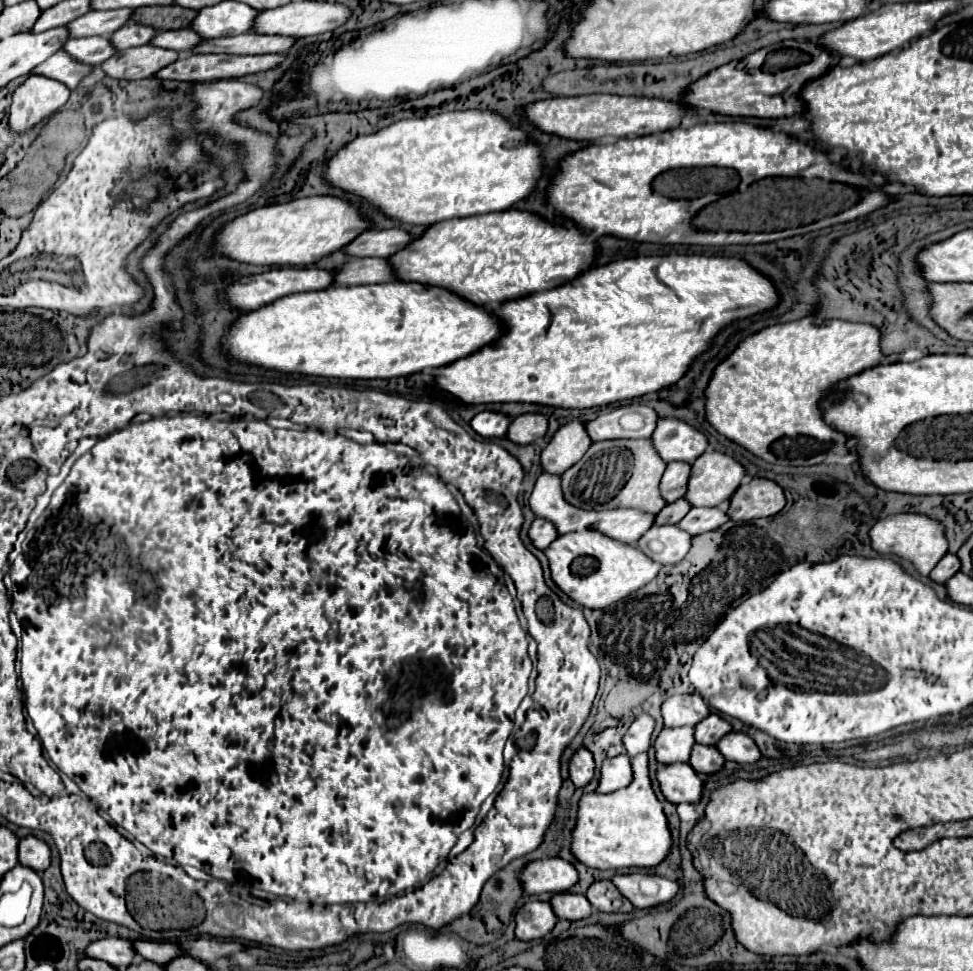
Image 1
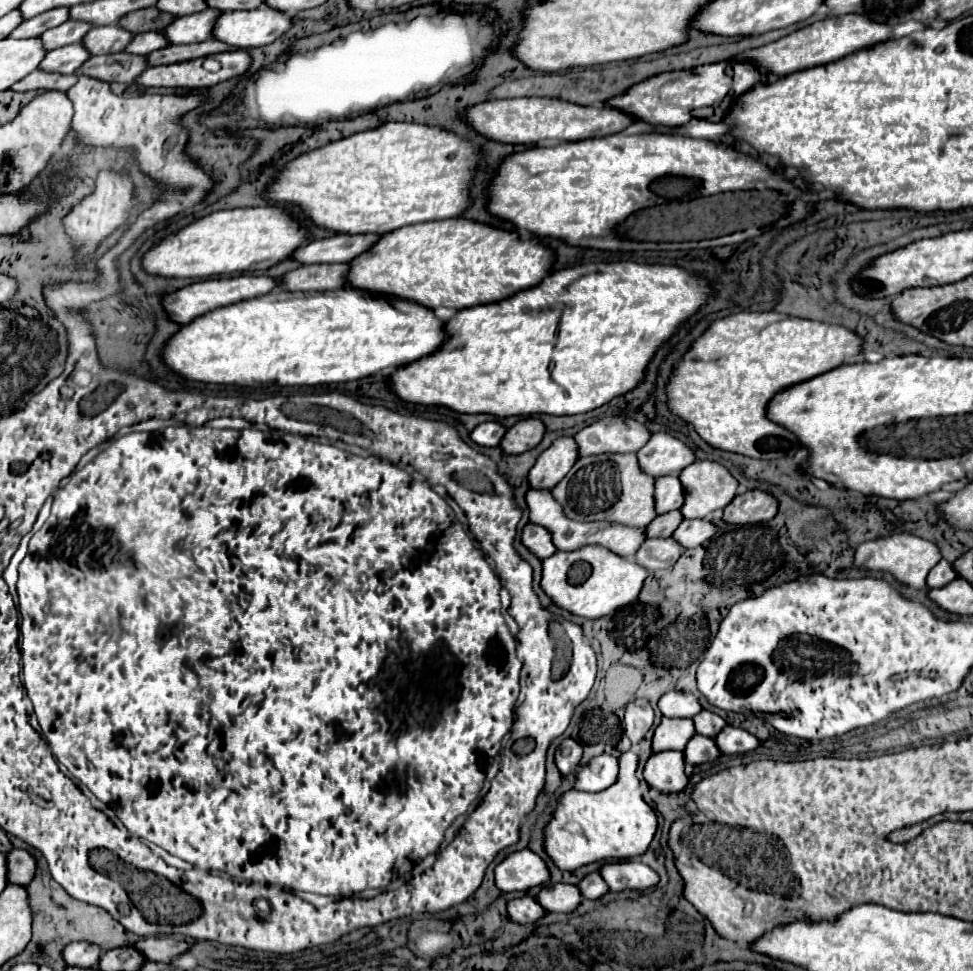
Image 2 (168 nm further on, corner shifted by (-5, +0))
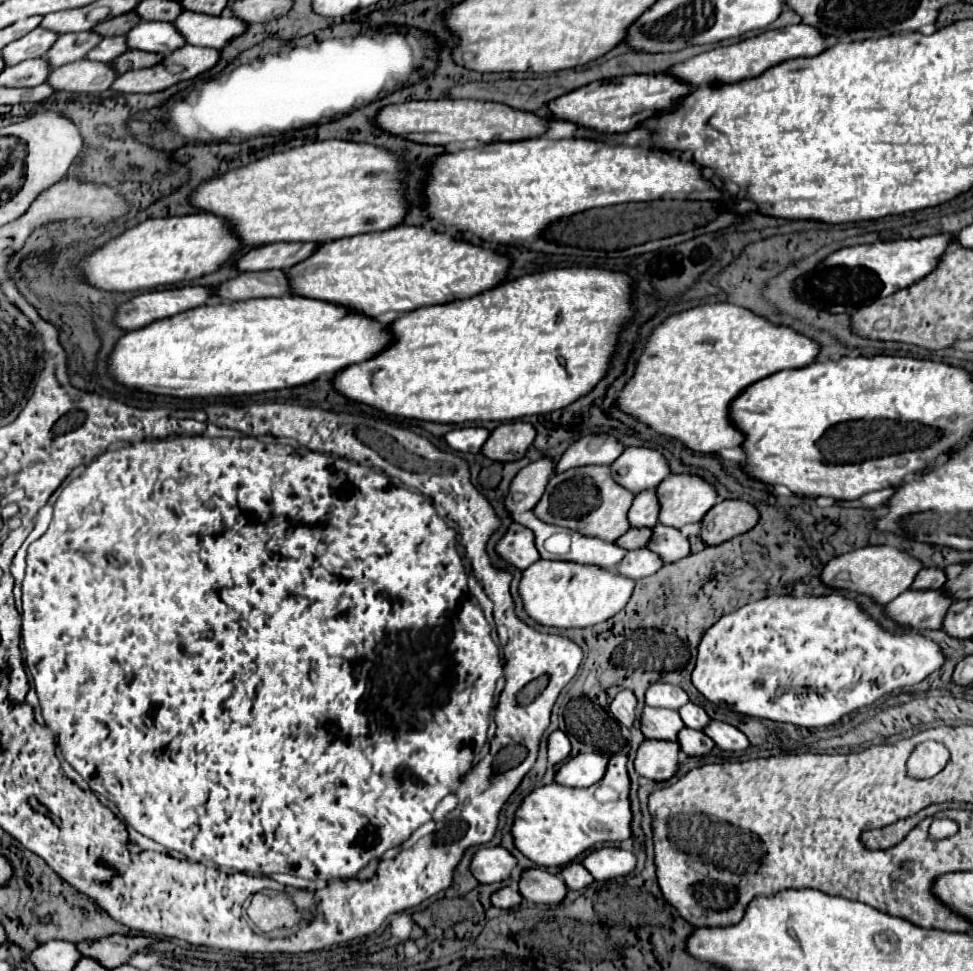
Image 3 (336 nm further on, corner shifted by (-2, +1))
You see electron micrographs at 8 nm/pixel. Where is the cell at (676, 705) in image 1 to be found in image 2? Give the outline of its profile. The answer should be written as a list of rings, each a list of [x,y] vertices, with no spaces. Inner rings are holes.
[[[670,691],[662,695],[658,701],[658,707],[664,717],[678,717],[678,719],[692,719],[702,711],[698,699],[692,693],[682,693],[682,691]]]

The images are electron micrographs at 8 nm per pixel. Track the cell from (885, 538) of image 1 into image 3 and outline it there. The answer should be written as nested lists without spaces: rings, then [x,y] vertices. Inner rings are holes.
[[[865,546],[829,560],[821,570],[821,582],[833,590],[853,590],[869,596],[875,604],[887,604],[911,586],[919,570],[921,564],[915,558],[893,546]]]

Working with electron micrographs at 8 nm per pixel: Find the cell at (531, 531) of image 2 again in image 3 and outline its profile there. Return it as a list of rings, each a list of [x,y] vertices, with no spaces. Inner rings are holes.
[[[511,524],[501,540],[495,544],[495,552],[511,566],[525,570],[539,560],[539,552],[533,542],[533,532],[521,524]]]

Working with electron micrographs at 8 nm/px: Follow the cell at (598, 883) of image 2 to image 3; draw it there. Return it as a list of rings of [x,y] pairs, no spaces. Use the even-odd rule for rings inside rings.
[[[575,862],[563,866],[561,876],[563,876],[563,882],[569,890],[581,890],[593,882],[593,876],[581,864],[575,864]]]

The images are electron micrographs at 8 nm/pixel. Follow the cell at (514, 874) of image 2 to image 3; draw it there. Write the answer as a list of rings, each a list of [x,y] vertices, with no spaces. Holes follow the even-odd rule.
[[[485,846],[479,848],[471,858],[471,874],[481,884],[501,882],[511,874],[515,866],[515,858],[501,846]]]

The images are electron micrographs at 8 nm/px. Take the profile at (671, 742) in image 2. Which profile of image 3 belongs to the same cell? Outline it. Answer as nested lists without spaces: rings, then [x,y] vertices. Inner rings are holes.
[[[645,706],[641,712],[641,732],[651,740],[677,740],[679,730],[685,724],[677,710],[669,708],[651,708]]]

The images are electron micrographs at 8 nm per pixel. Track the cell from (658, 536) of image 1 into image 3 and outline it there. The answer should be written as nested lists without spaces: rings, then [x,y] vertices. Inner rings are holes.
[[[639,548],[639,550],[627,552],[627,558],[623,558],[623,562],[619,562],[617,572],[631,580],[639,580],[639,578],[655,574],[661,566],[663,566],[663,562],[657,554],[653,554],[647,548]]]

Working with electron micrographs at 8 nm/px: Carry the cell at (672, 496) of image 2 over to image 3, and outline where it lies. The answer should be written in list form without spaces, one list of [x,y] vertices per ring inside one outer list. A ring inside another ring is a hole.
[[[653,490],[639,492],[633,498],[631,510],[627,512],[627,520],[631,522],[631,528],[653,528],[657,524],[659,514],[659,502],[655,498]]]

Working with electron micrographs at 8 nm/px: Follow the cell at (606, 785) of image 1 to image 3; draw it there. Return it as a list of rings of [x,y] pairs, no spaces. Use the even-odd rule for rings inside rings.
[[[577,754],[561,764],[555,774],[555,780],[563,786],[587,788],[603,778],[605,768],[607,758],[603,758],[601,754]]]

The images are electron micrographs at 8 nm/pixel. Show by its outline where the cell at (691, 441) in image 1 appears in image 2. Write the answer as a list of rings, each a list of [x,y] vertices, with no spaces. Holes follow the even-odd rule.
[[[658,431],[638,451],[638,461],[646,473],[650,473],[652,477],[662,477],[662,475],[678,475],[684,467],[696,461],[696,455],[680,439],[664,431]]]

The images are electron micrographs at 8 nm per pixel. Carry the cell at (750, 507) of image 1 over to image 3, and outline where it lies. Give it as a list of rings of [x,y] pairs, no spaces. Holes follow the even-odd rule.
[[[723,500],[705,514],[699,538],[705,546],[723,544],[739,534],[745,534],[757,522],[759,522],[759,512],[749,502]]]

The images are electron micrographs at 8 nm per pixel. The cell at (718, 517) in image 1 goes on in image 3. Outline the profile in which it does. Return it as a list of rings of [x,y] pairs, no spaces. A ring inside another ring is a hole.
[[[661,524],[653,526],[653,536],[651,536],[647,548],[651,552],[659,554],[659,558],[663,558],[665,564],[677,562],[689,554],[687,538],[681,536],[679,530],[669,528],[669,526],[661,526]]]

